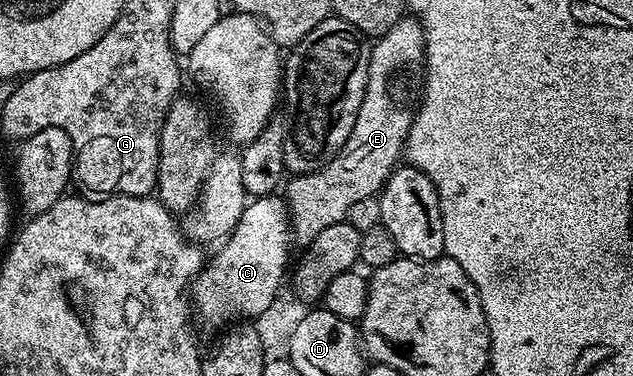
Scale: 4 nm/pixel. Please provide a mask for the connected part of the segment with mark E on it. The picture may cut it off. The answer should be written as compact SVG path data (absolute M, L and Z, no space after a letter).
M415 17L400 18L385 35L379 36L371 44L371 48L366 93L362 97L362 105L358 109L358 117L354 121L354 129L350 129L346 145L342 145L340 152L322 169L287 180L286 202L290 216L290 235L300 245L314 241L314 237L318 237L322 229L330 229L330 225L345 222L350 208L356 202L366 201L366 197L376 195L383 188L404 155L404 142L408 140L408 130L424 86L424 30L420 28L420 20Z

